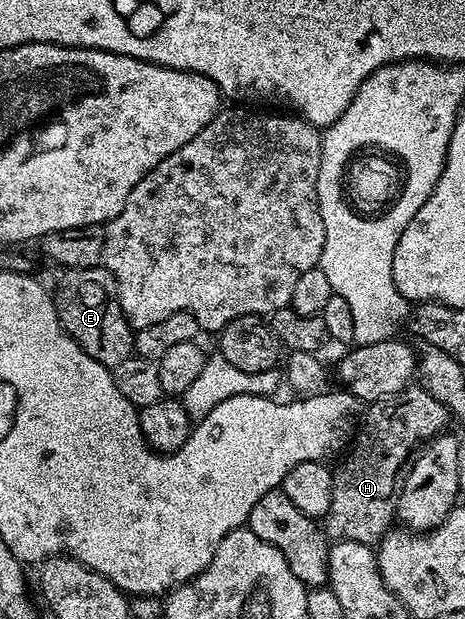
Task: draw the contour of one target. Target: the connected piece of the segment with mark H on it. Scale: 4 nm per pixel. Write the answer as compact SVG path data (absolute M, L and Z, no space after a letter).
M408 387L397 391L397 395L370 402L353 444L342 458L343 466L336 468L331 478L333 491L325 518L328 538L378 546L396 520L395 508L417 450L444 432L447 421L446 406L420 387Z

